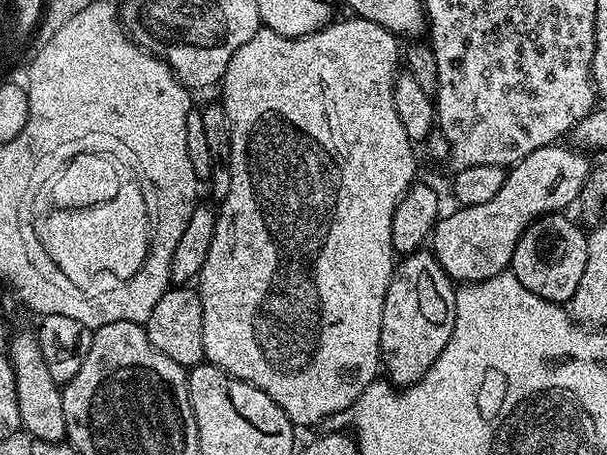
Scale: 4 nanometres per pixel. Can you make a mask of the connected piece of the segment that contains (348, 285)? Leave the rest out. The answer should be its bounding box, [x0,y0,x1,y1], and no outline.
[197,17,417,428]

